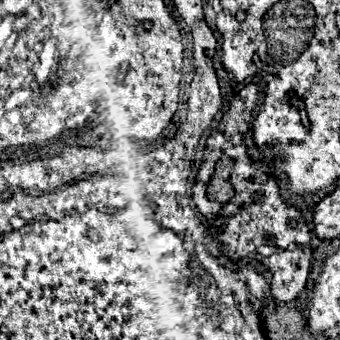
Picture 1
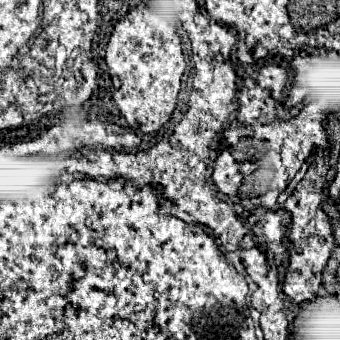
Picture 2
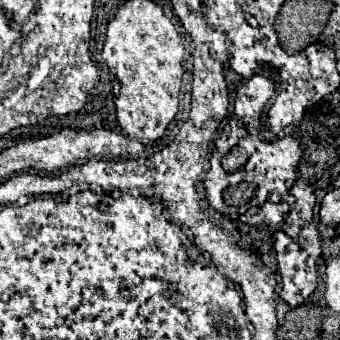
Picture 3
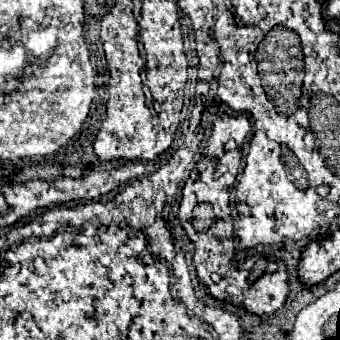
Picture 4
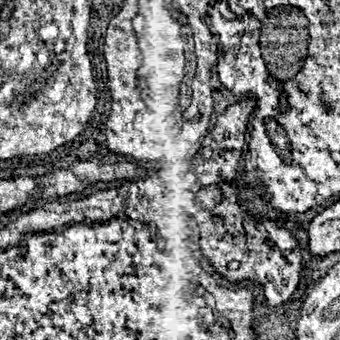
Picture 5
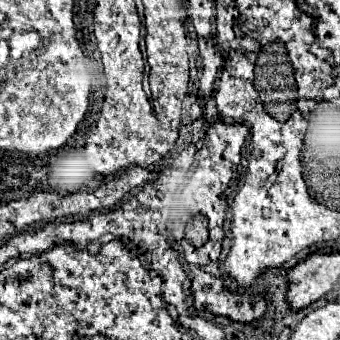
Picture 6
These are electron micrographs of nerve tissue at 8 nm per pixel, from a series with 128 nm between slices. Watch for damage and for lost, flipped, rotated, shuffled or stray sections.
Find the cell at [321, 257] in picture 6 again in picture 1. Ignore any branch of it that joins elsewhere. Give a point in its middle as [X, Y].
[336, 215]

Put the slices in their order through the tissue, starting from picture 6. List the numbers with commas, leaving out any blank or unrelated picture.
6, 4, 5, 1, 3, 2

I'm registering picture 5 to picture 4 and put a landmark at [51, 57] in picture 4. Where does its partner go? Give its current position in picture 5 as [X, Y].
[51, 64]

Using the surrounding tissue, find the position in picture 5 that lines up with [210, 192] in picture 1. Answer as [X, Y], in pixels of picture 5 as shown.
[210, 191]

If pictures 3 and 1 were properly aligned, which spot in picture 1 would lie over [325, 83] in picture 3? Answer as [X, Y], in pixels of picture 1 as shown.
[324, 77]

